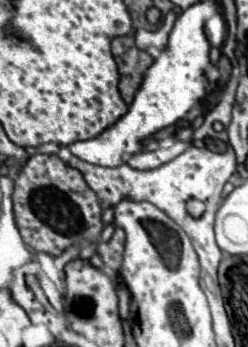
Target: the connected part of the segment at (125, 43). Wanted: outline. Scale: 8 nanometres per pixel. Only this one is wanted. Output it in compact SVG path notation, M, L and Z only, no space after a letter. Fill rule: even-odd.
M133 31L125 37L113 37L111 47L113 47L113 57L117 61L119 75L121 75L119 91L125 99L125 103L131 105L131 101L143 81L145 71L153 65L153 57L135 47Z

